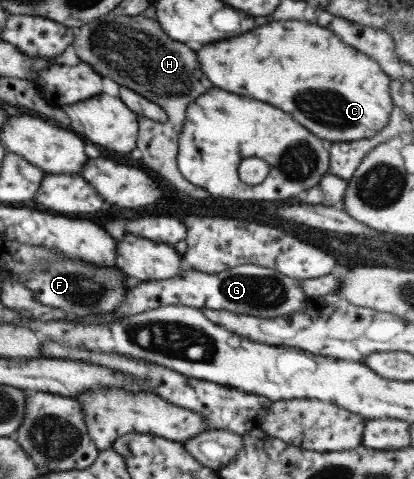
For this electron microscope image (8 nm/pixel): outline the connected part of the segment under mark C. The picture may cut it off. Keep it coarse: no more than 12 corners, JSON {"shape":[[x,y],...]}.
{"shape":[[299,20],[196,50],[216,88],[331,143],[369,139],[389,76]]}

